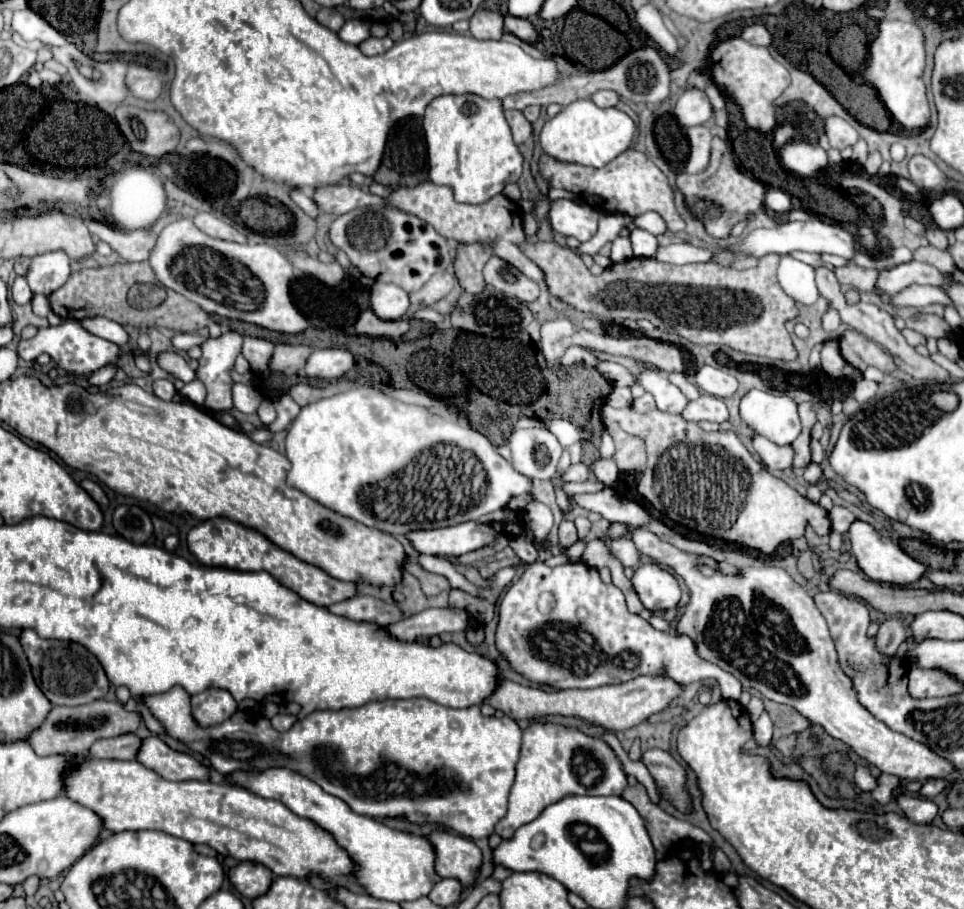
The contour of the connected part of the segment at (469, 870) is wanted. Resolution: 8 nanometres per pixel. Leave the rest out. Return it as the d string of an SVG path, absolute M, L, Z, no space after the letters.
M436 829L424 835L424 839L428 839L434 849L434 869L440 877L456 877L462 885L474 881L482 863L482 853L470 839L452 835L444 829Z

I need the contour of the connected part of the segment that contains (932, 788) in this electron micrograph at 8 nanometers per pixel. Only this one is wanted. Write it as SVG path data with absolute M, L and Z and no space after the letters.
M928 781L928 783L924 783L924 787L920 789L920 795L924 795L924 797L928 797L928 799L934 799L938 793L942 793L944 791L944 787L946 787L946 783L944 781Z

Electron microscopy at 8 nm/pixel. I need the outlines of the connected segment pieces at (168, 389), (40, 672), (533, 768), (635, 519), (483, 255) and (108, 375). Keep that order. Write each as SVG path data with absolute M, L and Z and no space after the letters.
M158 379L158 381L154 381L152 389L154 389L154 395L160 397L160 399L164 399L164 401L170 401L170 399L176 397L176 389L174 389L174 385L172 385L170 379Z
M26 629L20 635L20 643L30 661L32 675L42 689L42 693L52 701L52 705L82 705L96 699L102 699L108 693L108 677L98 663L98 659L82 645L70 641L42 639L36 631Z
M532 721L522 731L522 749L516 765L516 781L510 791L508 813L498 821L494 831L502 839L508 839L520 825L534 821L544 807L566 795L620 795L626 785L626 773L606 741L584 735L576 727Z
M604 489L594 495L568 495L568 497L574 505L596 511L610 523L626 523L630 527L636 527L636 525L644 525L652 519L650 513L644 511L638 503L616 497L616 493L612 489Z
M460 243L458 245L454 269L456 269L458 283L466 293L482 293L482 289L486 289L482 269L492 255L494 253L488 243L470 243L470 245Z
M106 365L106 367L102 367L102 369L98 369L98 371L94 371L94 373L90 375L90 383L96 385L96 387L100 387L100 385L112 381L112 377L116 375L116 371L118 371L116 365Z

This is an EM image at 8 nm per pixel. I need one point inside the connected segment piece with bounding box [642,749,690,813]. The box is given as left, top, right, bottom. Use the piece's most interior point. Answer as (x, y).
(667, 772)

